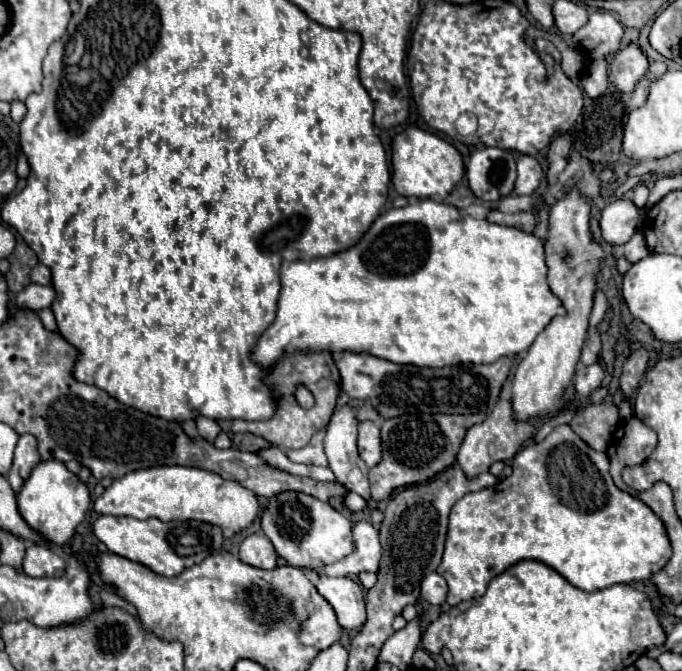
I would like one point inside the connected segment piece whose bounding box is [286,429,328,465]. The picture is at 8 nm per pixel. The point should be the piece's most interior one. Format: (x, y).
(313, 453)

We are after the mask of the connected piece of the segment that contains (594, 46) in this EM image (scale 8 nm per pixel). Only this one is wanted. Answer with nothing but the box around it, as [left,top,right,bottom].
[574,11,624,59]

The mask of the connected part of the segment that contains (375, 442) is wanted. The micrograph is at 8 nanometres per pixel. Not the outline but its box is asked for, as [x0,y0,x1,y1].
[358,421,382,467]

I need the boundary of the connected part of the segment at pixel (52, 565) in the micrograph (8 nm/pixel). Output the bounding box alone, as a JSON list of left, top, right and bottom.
[24,545,66,577]

